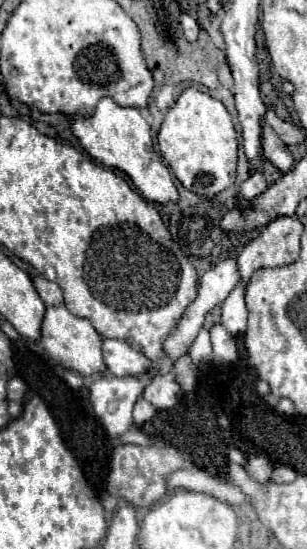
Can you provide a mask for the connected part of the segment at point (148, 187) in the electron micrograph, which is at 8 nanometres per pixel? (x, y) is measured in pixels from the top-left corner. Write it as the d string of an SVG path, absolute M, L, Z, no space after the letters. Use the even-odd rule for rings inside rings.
M103 98L97 104L93 116L89 118L75 116L71 120L71 130L77 136L79 144L89 152L91 158L99 160L103 166L125 172L145 200L151 200L163 206L179 202L179 192L171 178L171 172L163 164L159 154L155 152L151 128L137 108L123 108L123 106L117 106L109 98Z

